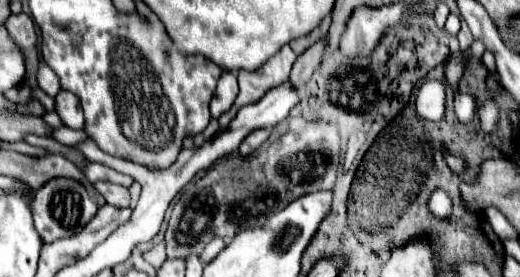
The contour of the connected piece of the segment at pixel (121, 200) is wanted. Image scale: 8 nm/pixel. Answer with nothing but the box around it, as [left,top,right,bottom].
[94,181,130,207]

